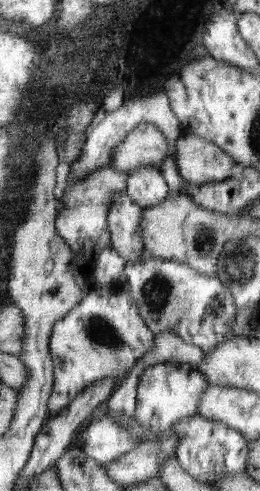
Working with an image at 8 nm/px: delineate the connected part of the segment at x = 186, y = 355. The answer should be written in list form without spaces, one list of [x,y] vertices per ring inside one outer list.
[[[171,331],[155,335],[153,338],[155,338],[155,341],[153,341],[155,347],[153,347],[151,353],[145,352],[145,356],[137,361],[133,369],[139,367],[145,369],[159,363],[187,363],[199,366],[206,357],[201,348],[188,344],[179,335],[175,335]]]

